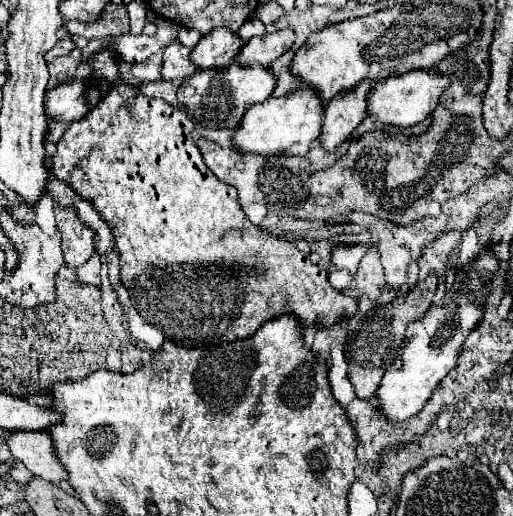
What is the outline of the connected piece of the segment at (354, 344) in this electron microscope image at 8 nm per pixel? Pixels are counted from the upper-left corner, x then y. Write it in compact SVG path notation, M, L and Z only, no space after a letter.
M429 276L427 280L433 280L433 282L419 282L413 290L405 292L401 298L397 298L389 306L379 306L373 312L369 312L361 320L357 330L351 336L347 336L345 360L349 364L349 380L355 386L357 398L365 400L365 398L373 396L373 392L377 390L377 386L385 374L385 364L393 364L393 358L397 358L397 354L399 354L399 348L405 338L405 330L407 330L409 322L421 318L421 314L425 314L425 310L429 310L433 294L437 290L437 280L435 280L435 276Z

